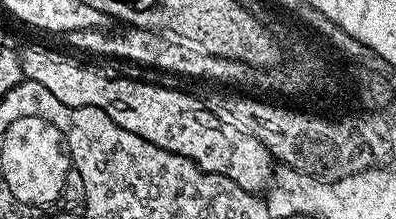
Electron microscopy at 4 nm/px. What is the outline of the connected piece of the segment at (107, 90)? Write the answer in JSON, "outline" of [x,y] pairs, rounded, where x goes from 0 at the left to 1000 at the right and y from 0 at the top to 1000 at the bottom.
{"outline":[[[73,205],[56,219],[51,247],[56,356],[98,379],[98,397],[119,397],[139,452],[169,470],[182,498],[240,489],[301,580],[351,616],[351,635],[371,635],[371,653],[391,653],[391,671],[477,717],[515,790],[563,799],[604,836],[614,872],[657,886],[677,849],[694,735],[679,712],[674,671],[566,530],[538,521],[503,447],[424,406],[417,388],[333,370],[326,352],[263,352],[104,205]]]}

